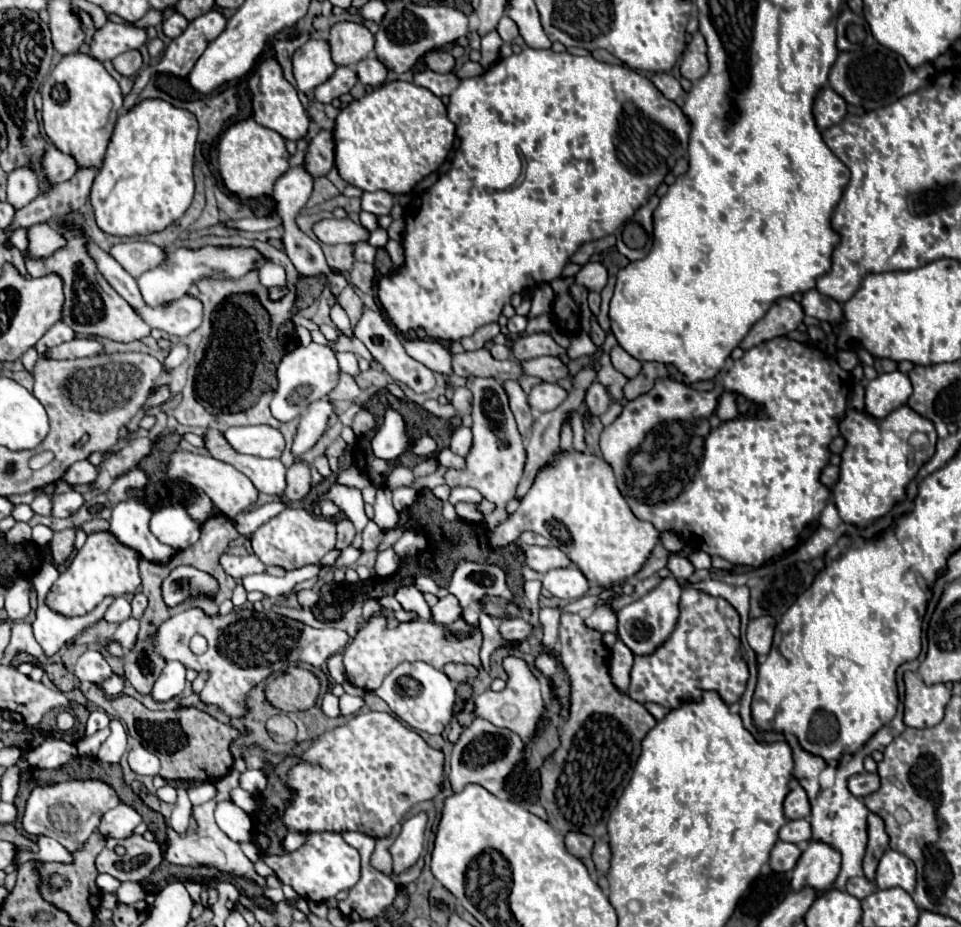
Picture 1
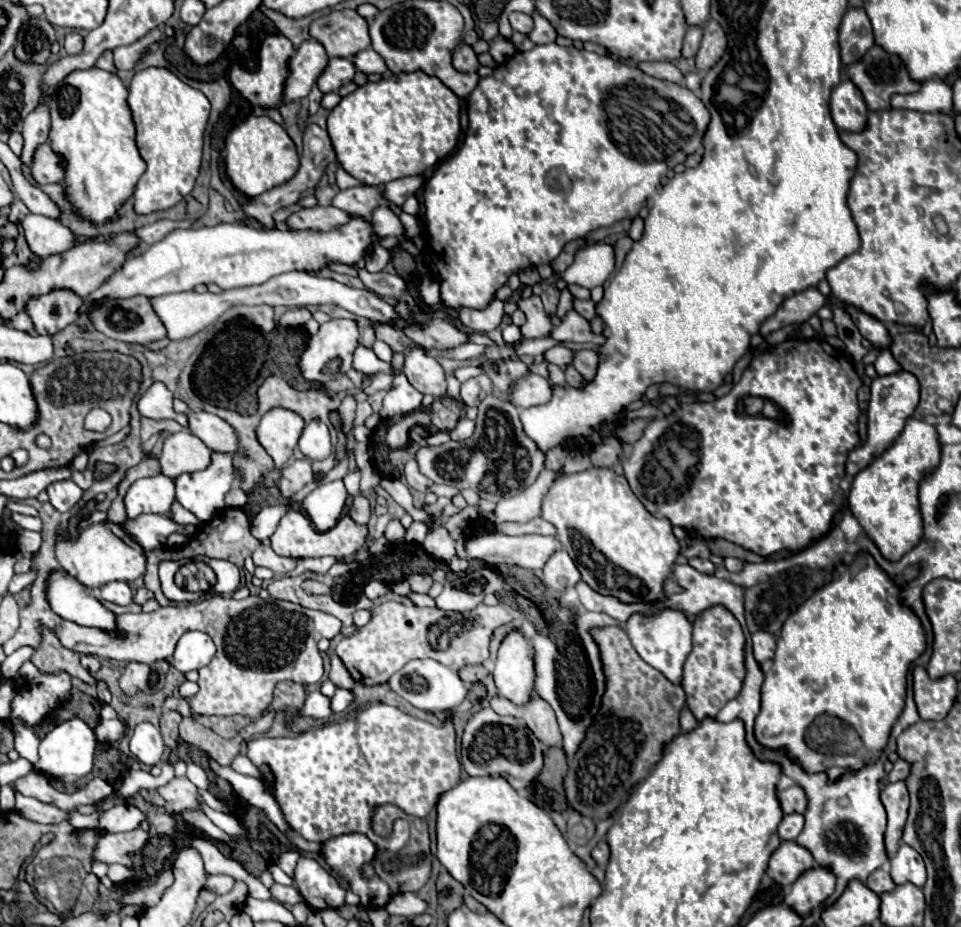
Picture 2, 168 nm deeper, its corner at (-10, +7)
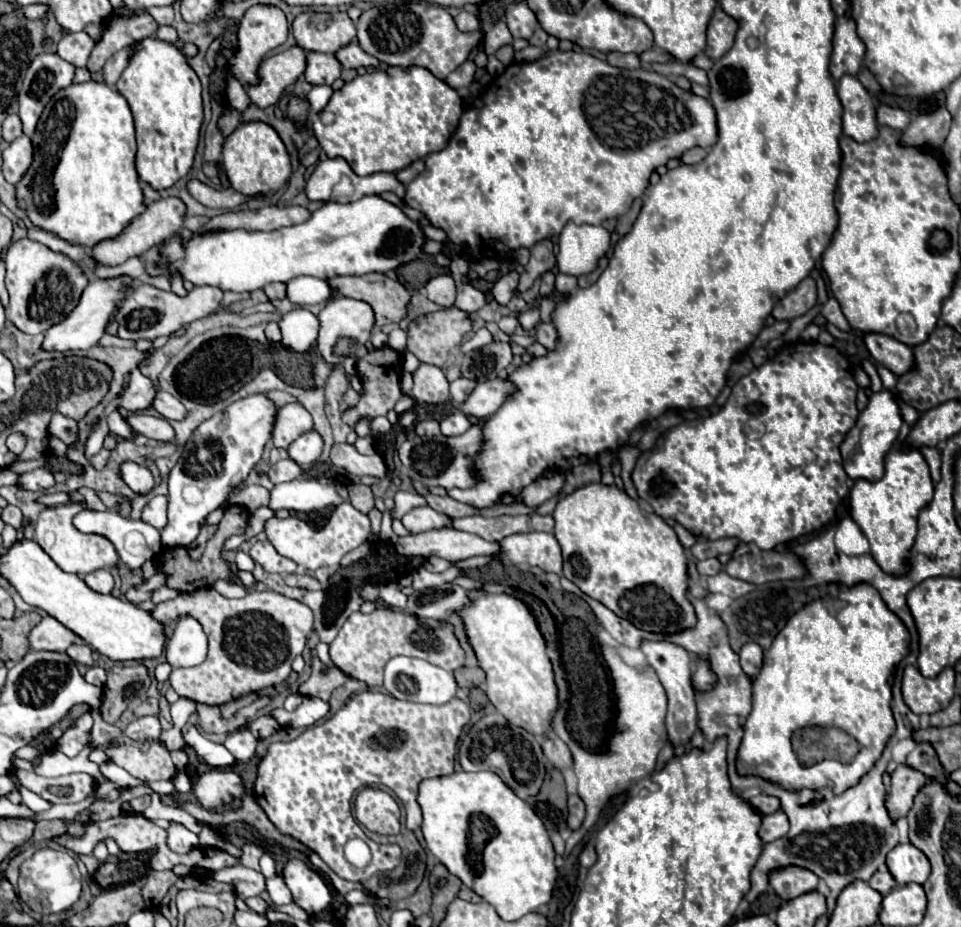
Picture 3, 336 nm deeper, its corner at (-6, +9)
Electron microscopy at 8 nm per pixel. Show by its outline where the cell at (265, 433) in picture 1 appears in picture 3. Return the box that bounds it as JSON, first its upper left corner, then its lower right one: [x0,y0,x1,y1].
[272,404,312,448]

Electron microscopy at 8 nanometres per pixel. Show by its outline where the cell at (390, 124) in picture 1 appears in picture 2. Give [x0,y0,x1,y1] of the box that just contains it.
[328,72,460,186]

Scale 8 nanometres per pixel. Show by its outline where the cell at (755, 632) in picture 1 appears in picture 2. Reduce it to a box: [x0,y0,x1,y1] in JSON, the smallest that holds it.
[752,632,776,664]

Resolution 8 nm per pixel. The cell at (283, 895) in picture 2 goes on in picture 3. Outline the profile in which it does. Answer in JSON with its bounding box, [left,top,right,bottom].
[212,864,266,898]

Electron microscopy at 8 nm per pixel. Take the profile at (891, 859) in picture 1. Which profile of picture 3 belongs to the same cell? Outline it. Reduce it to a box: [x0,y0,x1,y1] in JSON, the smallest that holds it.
[886,844,930,886]

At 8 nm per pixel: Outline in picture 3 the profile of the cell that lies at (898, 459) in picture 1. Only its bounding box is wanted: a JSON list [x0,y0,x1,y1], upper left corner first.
[850,448,934,574]

